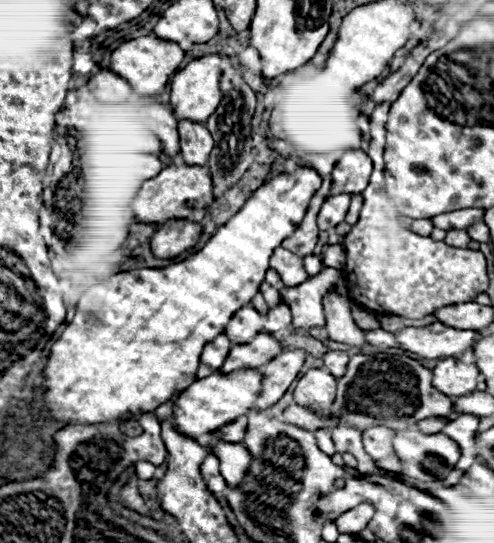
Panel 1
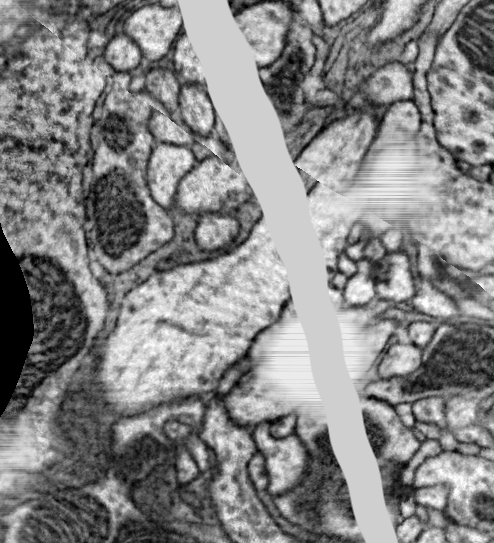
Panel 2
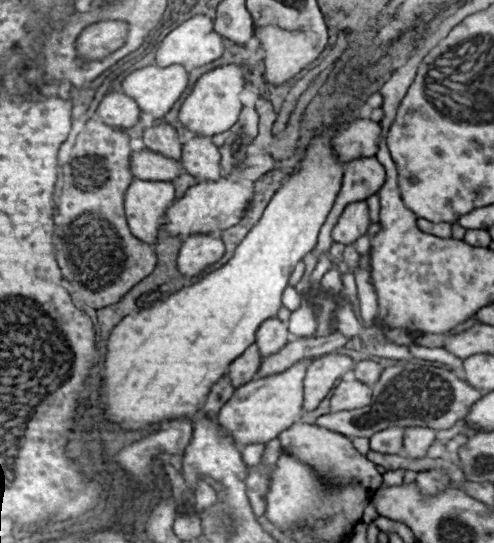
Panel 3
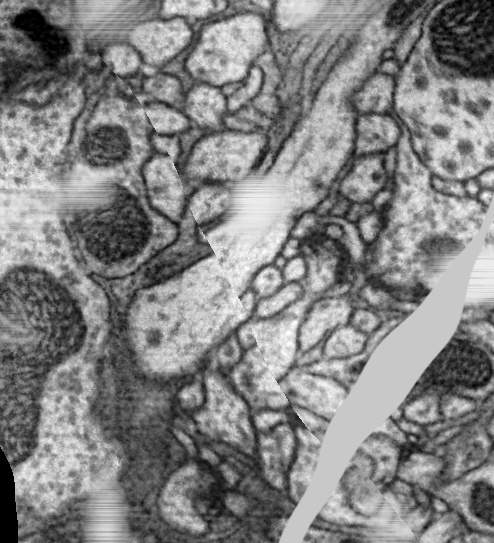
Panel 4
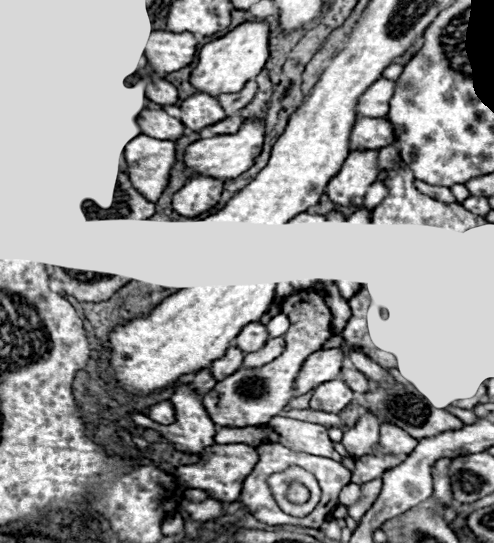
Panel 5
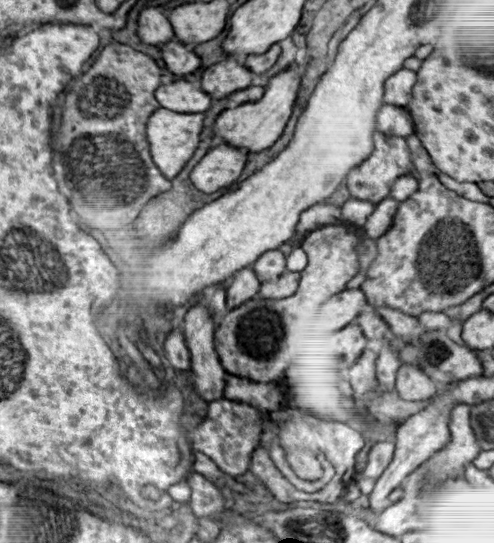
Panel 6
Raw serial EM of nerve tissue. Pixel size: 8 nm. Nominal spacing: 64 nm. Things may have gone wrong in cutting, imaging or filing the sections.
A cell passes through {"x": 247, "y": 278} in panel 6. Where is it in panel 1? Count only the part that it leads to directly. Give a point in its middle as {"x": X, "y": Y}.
{"x": 213, "y": 357}

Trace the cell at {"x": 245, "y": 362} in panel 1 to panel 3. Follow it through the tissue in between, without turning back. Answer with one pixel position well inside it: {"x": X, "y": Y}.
{"x": 298, "y": 348}

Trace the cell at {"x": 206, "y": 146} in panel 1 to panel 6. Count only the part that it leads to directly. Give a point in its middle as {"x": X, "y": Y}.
{"x": 223, "y": 78}

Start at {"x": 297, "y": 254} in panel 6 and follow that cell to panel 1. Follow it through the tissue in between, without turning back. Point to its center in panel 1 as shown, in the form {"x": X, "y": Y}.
{"x": 278, "y": 320}

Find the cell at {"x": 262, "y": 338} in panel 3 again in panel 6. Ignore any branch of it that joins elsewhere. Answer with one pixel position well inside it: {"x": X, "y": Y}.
{"x": 272, "y": 264}

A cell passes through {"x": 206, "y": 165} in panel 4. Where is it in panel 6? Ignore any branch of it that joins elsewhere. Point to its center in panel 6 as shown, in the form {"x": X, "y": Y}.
{"x": 255, "y": 125}

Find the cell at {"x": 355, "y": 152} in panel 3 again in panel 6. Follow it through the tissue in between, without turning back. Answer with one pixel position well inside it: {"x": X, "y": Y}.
{"x": 398, "y": 92}

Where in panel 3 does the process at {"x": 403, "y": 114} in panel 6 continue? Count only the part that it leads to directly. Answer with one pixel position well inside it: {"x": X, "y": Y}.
{"x": 364, "y": 177}

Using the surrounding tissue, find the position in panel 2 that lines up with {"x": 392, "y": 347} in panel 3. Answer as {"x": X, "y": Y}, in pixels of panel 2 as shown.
{"x": 449, "y": 306}

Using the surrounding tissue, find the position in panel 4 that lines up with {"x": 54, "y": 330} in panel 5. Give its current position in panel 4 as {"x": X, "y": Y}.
{"x": 83, "y": 310}

